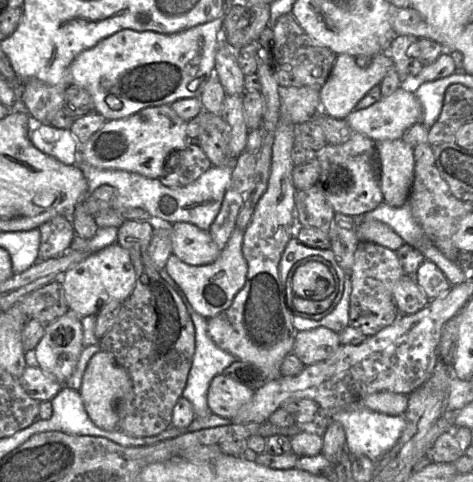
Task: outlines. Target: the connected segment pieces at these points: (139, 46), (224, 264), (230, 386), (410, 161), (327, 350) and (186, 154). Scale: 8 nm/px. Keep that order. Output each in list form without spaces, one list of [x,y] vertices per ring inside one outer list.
[[[217,18],[173,34],[120,30],[84,50],[72,61],[71,83],[84,88],[91,95],[95,113],[106,120],[129,117],[144,108],[170,105],[183,98],[200,97],[205,83],[215,74],[215,55],[221,43],[222,29],[223,20]]]
[[[236,227],[218,258],[205,265],[189,265],[172,254],[165,269],[181,287],[194,310],[204,318],[211,318],[223,312],[233,302],[235,295],[246,283],[248,264],[243,255],[244,231]]]
[[[217,375],[209,385],[207,402],[213,414],[231,419],[251,401],[254,392],[238,381]]]
[[[402,138],[375,142],[381,165],[384,202],[401,207],[408,200],[414,180],[414,148]]]
[[[319,327],[296,332],[292,353],[309,366],[332,357],[340,346],[337,332]]]
[[[190,142],[184,148],[168,155],[159,179],[167,187],[181,188],[196,181],[212,166],[199,145]]]

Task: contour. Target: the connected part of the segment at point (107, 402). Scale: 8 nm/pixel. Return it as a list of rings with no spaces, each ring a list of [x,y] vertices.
[[[100,349],[99,352],[93,355],[87,365],[79,393],[92,422],[101,429],[113,431],[119,430],[116,404],[131,389],[132,380],[128,371],[117,363],[112,353]]]

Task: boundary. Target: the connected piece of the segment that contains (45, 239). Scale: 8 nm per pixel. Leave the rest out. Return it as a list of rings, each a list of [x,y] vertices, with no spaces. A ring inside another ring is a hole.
[[[58,215],[38,229],[41,241],[37,261],[46,261],[65,252],[76,235],[69,215]]]

